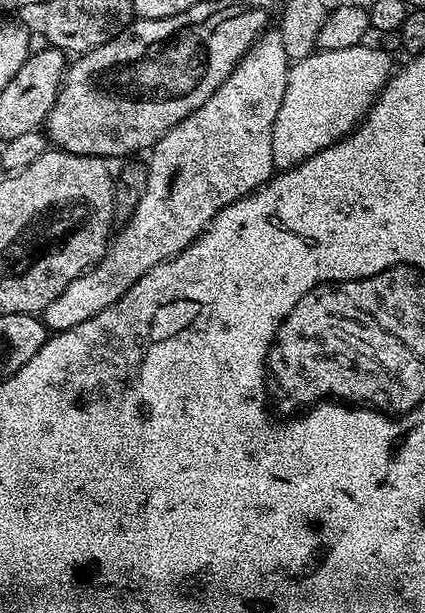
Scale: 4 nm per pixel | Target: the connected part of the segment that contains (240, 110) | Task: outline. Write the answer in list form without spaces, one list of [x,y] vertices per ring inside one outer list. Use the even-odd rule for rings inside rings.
[[[278,30],[263,31],[261,37],[243,54],[243,60],[236,65],[233,73],[229,73],[227,80],[217,89],[217,93],[213,93],[213,97],[209,97],[201,109],[169,129],[169,133],[165,133],[165,137],[161,137],[161,141],[150,148],[151,159],[147,163],[149,185],[145,185],[145,194],[141,196],[133,217],[118,228],[106,253],[94,267],[77,277],[77,281],[69,281],[69,286],[60,296],[45,305],[41,318],[48,332],[73,329],[73,325],[81,325],[81,321],[97,317],[101,309],[109,309],[109,305],[133,289],[133,285],[137,285],[137,281],[141,281],[149,269],[166,263],[186,249],[209,226],[213,217],[221,213],[221,209],[253,194],[271,178],[276,170],[273,161],[273,121],[277,121],[277,109],[281,109],[281,97],[285,97],[288,66],[289,60],[285,49],[281,49]]]

